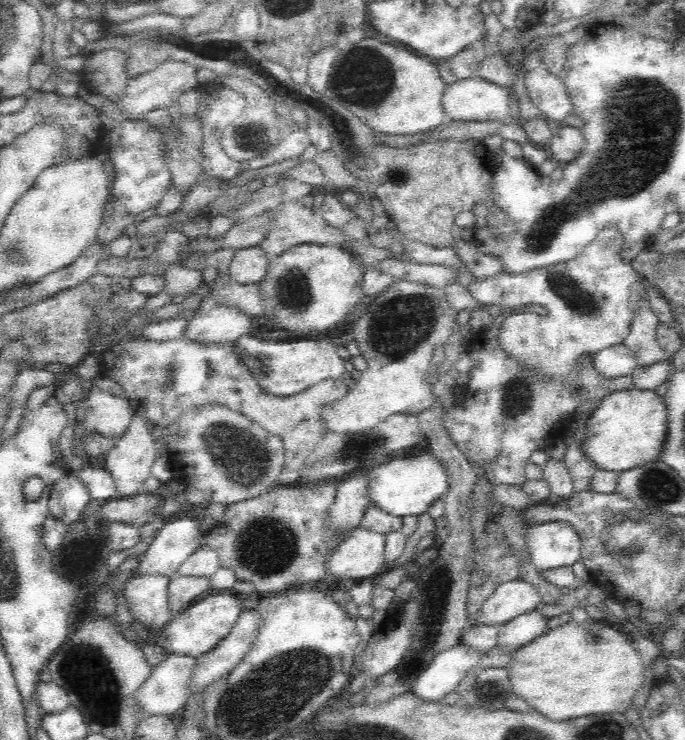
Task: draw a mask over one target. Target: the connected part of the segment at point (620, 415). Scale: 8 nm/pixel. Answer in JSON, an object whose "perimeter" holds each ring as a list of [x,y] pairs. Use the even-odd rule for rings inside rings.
{"perimeter":[[[634,388],[612,391],[590,414],[585,424],[581,449],[596,468],[621,473],[658,460],[667,431],[667,410],[664,399],[652,390]]]}

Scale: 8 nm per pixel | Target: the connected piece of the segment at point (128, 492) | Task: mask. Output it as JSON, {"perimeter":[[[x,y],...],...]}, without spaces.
{"perimeter":[[[137,414],[132,416],[126,432],[117,438],[105,455],[105,469],[112,475],[116,497],[133,497],[144,492],[144,482],[150,478],[153,464],[158,457],[156,440],[151,436],[151,425]]]}

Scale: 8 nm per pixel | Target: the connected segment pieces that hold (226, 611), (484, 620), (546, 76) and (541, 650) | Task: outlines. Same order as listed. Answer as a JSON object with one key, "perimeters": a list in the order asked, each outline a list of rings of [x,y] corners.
{"perimeters":[[[[214,594],[203,598],[200,596],[188,608],[173,615],[163,627],[159,644],[162,644],[167,654],[179,654],[196,658],[212,650],[231,630],[237,618],[244,610],[238,598],[232,594]]],[[[519,578],[499,584],[485,600],[471,624],[499,626],[517,616],[532,612],[541,603],[534,585]]],[[[540,60],[540,65],[525,76],[525,87],[531,100],[549,122],[562,125],[562,120],[574,114],[574,105],[566,92],[562,79],[546,69]]],[[[571,618],[562,626],[548,628],[544,634],[534,637],[534,640],[511,654],[505,669],[508,671],[512,693],[523,698],[530,709],[538,710],[553,722],[581,718],[598,712],[622,712],[630,704],[630,698],[635,695],[634,690],[642,687],[646,677],[643,675],[641,656],[634,649],[633,643],[618,629],[605,625],[599,619],[576,622]]]]}

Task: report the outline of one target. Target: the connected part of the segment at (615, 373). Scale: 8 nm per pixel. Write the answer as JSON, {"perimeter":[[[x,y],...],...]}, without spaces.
{"perimeter":[[[616,344],[591,355],[596,373],[604,379],[616,379],[631,376],[636,369],[636,359],[632,351],[624,344]]]}

